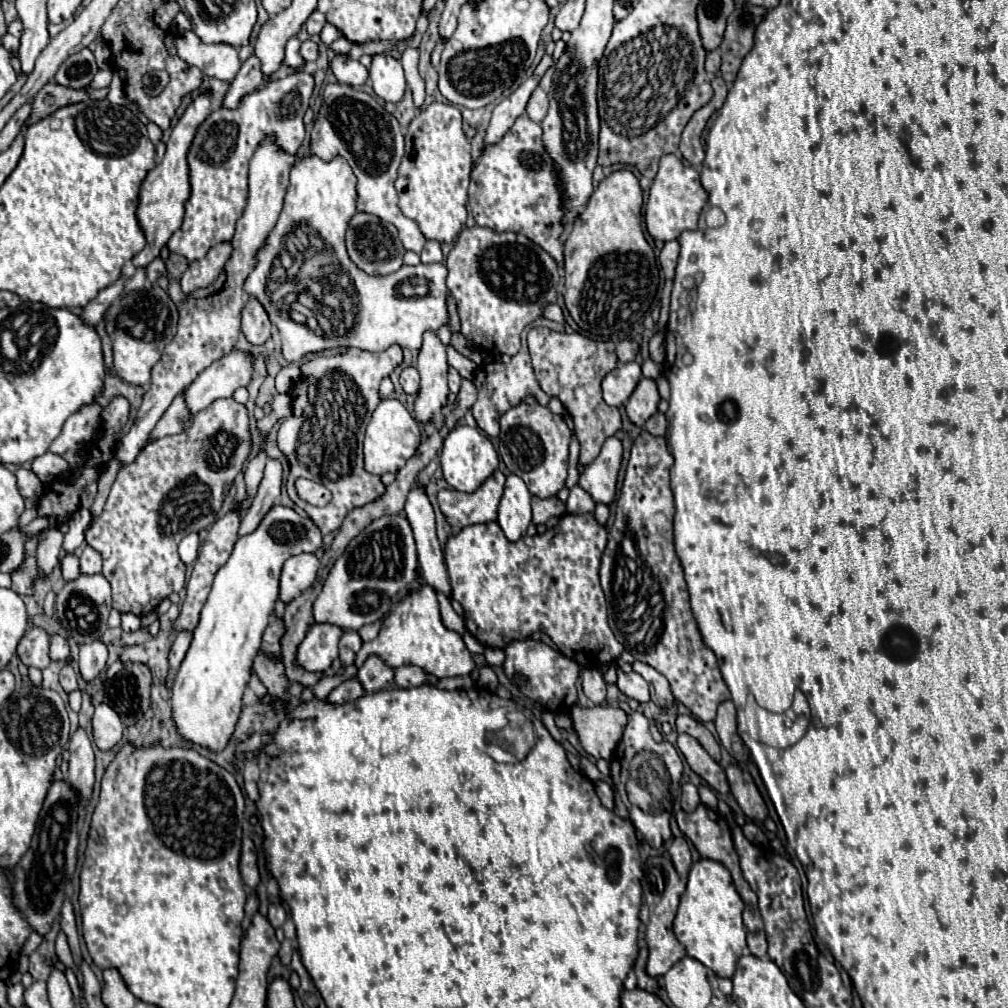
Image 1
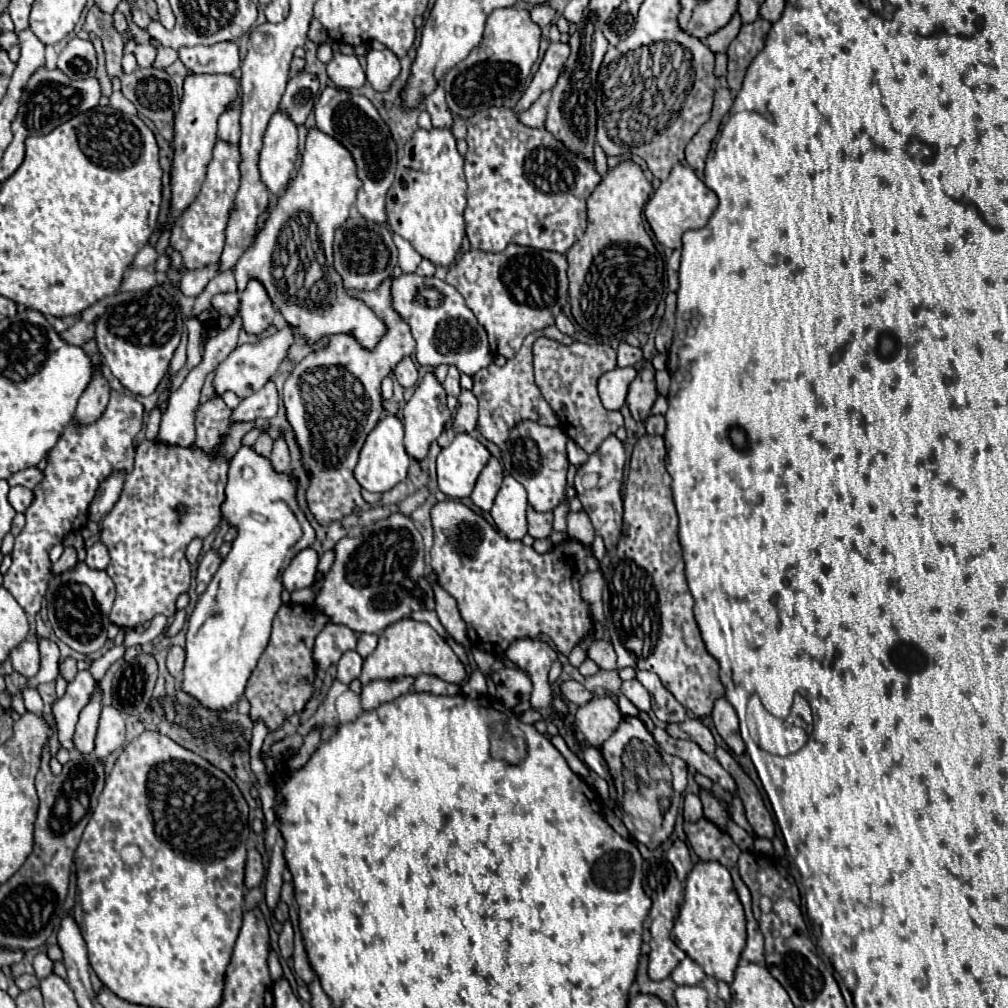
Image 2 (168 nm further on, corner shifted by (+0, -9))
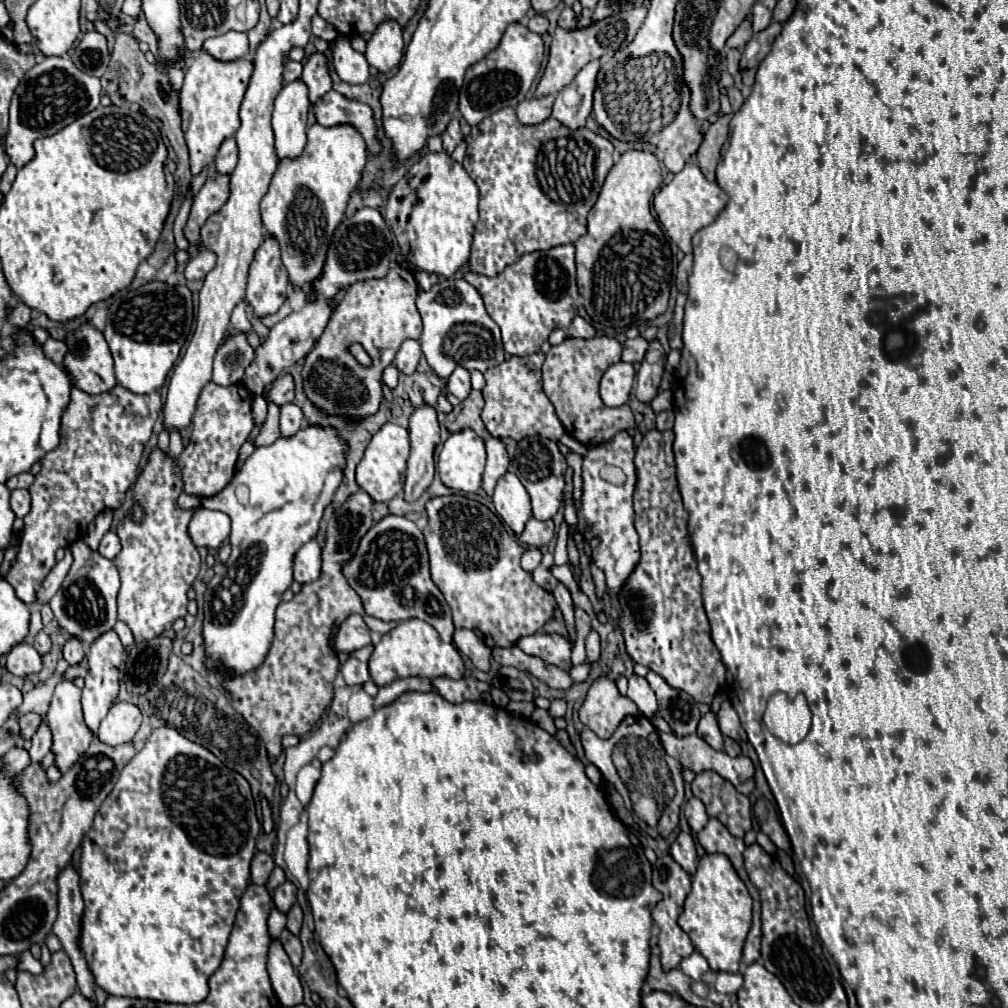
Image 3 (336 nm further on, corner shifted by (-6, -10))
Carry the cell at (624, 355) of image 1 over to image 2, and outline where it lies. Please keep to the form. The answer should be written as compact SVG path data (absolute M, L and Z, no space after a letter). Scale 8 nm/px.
M621 342L617 348L617 366L625 368L625 366L635 366L637 362L643 360L643 352L637 346L629 346L627 342Z

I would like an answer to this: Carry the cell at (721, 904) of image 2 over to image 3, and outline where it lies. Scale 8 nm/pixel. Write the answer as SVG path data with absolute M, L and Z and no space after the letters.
M719 853L701 857L691 881L693 889L679 915L679 927L689 935L695 951L707 959L711 971L737 973L743 957L743 943L751 927L751 895L735 873L731 861Z

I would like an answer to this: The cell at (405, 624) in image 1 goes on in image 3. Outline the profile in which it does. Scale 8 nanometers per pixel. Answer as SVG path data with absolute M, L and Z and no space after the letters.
M407 619L401 621L395 629L383 635L383 639L375 645L375 651L369 659L369 673L377 687L389 685L395 679L401 677L449 677L449 679L461 679L465 673L465 663L461 659L461 653L455 645L441 641L439 633L421 619Z

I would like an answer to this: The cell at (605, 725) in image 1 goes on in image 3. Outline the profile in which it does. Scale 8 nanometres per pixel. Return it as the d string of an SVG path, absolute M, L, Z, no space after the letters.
M601 675L587 691L587 697L579 709L579 719L597 737L609 739L619 727L621 719L625 719L625 715L635 713L637 705L617 691L613 679Z

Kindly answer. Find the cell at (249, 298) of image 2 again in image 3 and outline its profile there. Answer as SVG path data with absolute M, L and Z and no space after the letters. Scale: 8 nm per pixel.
M265 237L249 269L245 299L261 319L279 311L287 287L287 271L279 259L279 245L273 237Z

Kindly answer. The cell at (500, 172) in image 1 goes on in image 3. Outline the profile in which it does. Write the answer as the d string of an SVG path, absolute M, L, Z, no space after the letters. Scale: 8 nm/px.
M505 107L471 129L463 165L479 187L479 221L475 225L469 265L475 273L495 277L523 253L575 243L587 233L587 213L597 201L603 181L613 167L613 145L589 129L573 133L553 117L533 127L523 125L515 109Z

